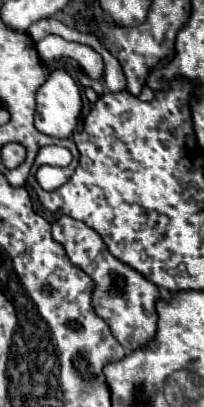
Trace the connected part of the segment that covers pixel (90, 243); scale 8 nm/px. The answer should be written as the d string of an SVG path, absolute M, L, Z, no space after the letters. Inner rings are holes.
M61 216L53 224L53 238L65 246L65 252L69 260L79 266L89 278L95 282L93 288L93 310L99 318L103 318L111 330L111 334L117 338L117 342L125 348L127 354L131 354L137 346L145 346L153 342L157 332L157 310L155 304L161 298L159 288L149 282L143 274L133 270L129 264L117 260L109 250L105 250L105 244L101 236L85 226L85 222L79 222L69 216Z

